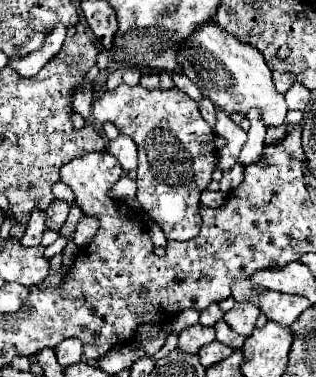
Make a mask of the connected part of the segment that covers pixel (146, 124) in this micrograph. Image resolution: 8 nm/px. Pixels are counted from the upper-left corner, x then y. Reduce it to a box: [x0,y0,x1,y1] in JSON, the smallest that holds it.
[92,84,216,240]

